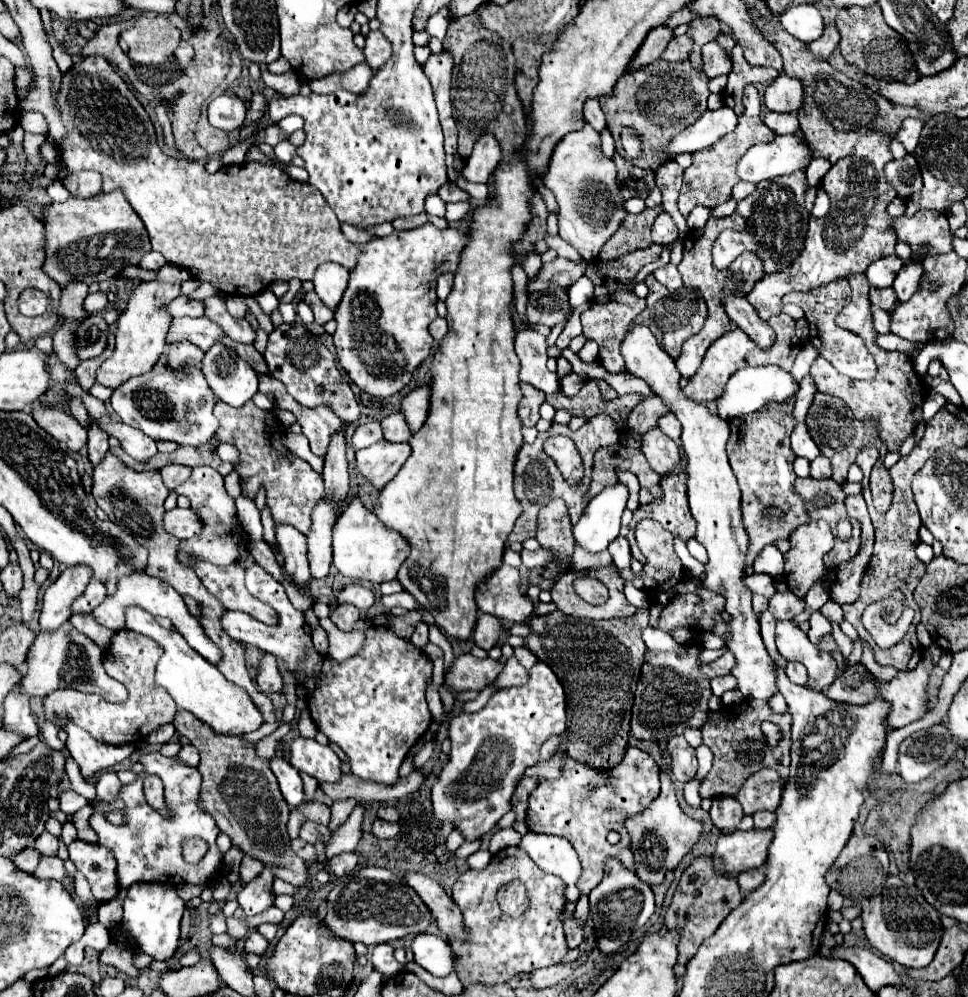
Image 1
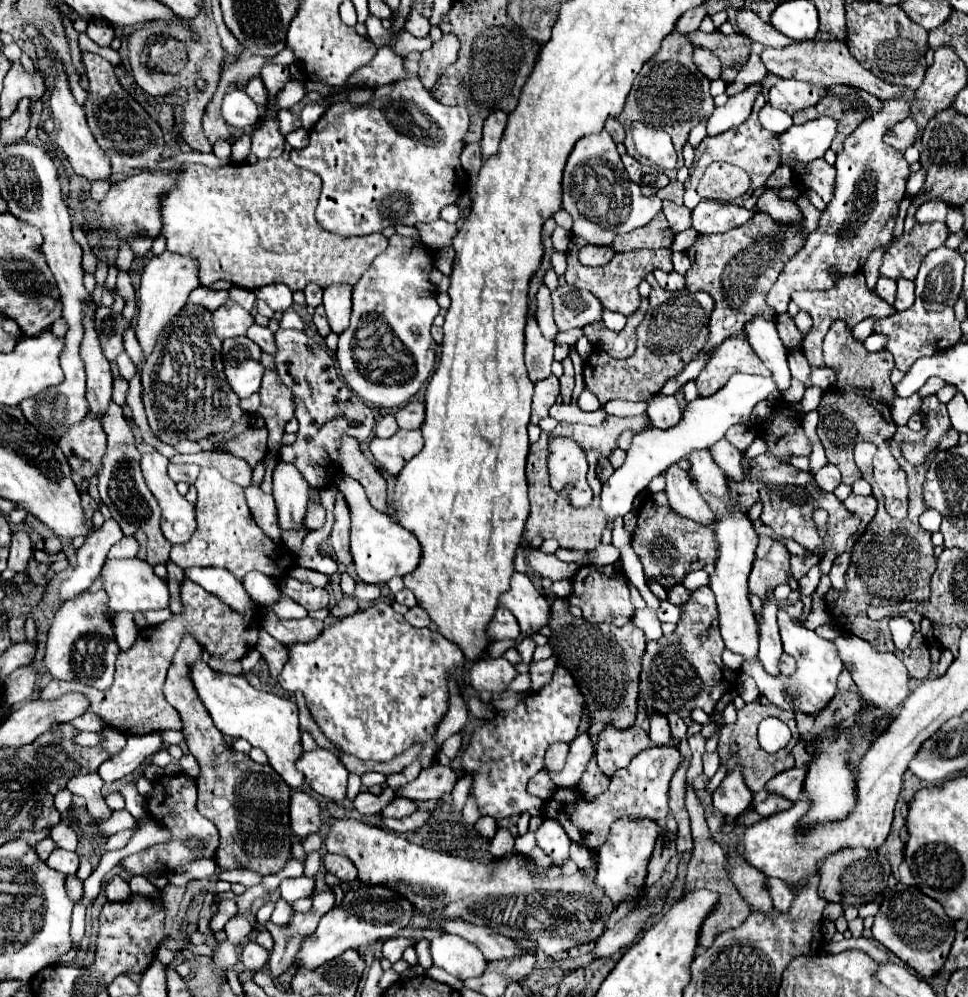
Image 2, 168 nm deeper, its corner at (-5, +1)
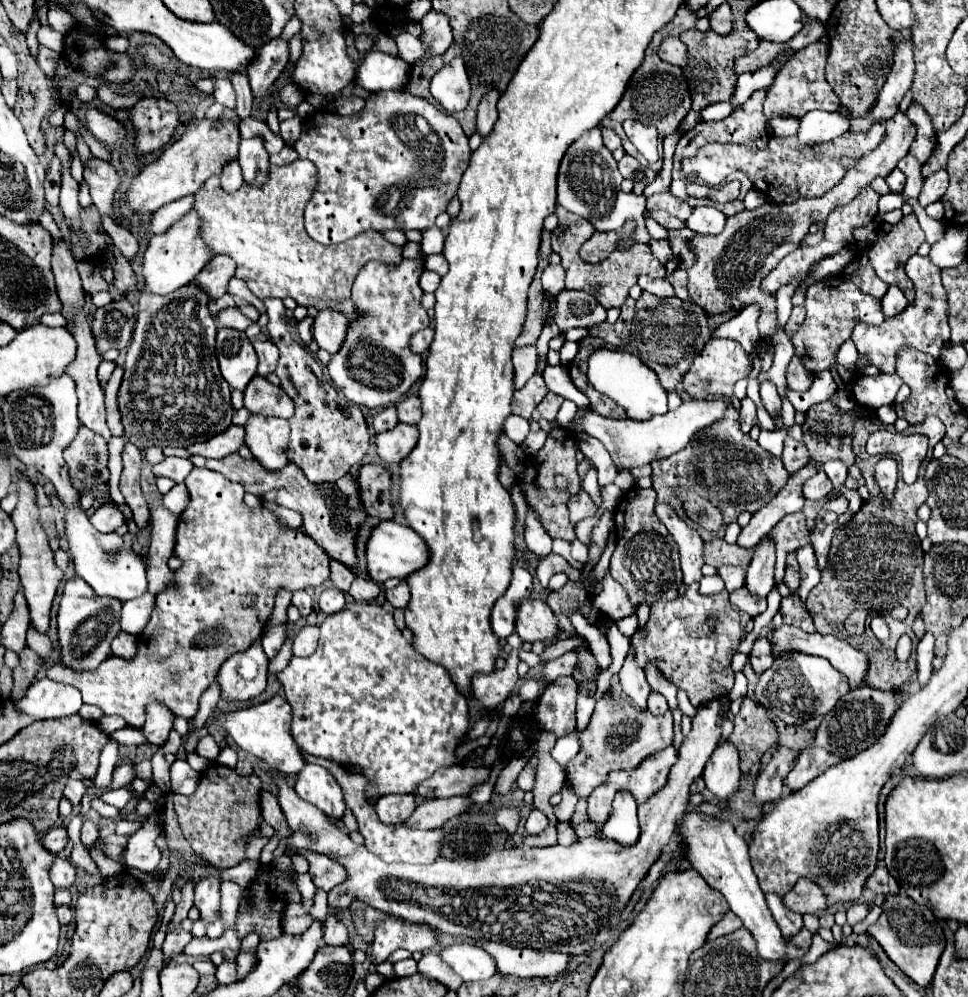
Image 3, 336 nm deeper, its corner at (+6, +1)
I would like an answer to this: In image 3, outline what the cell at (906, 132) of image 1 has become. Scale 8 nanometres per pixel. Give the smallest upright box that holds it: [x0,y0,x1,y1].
[682,123,886,205]

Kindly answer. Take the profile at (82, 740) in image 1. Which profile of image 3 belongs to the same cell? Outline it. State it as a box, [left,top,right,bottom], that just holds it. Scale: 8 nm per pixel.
[80,819,98,847]

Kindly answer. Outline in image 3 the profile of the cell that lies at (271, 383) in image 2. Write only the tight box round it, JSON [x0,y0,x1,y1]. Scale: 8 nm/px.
[244,375,294,419]

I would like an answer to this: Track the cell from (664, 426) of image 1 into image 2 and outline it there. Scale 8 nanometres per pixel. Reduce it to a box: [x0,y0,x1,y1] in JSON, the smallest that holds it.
[647,397,681,429]

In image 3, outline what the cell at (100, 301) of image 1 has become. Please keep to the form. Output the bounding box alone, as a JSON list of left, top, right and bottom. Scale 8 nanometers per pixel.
[40,207,60,237]

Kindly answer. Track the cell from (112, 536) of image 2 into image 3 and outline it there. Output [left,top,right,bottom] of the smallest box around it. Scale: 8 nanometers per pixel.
[90,501,124,533]

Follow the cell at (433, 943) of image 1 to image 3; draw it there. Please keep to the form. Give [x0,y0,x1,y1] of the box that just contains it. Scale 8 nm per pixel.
[440,943,496,981]

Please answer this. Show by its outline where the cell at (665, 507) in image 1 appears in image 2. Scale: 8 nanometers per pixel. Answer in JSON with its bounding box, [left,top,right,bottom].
[633,495,715,587]

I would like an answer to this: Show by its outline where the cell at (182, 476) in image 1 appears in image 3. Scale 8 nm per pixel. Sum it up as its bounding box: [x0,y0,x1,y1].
[154,457,194,483]

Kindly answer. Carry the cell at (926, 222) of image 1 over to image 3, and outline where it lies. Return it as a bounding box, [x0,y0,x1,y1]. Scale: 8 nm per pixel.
[918,169,948,207]

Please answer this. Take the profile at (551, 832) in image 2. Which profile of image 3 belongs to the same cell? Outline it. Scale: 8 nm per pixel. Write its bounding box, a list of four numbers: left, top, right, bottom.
[526,809,548,835]

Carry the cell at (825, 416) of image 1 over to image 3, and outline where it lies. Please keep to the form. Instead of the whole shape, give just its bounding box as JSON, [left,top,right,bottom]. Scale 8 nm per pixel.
[802,401,852,467]

